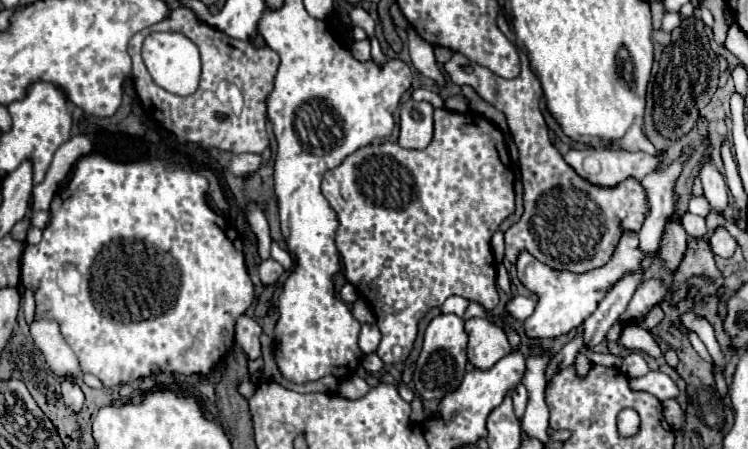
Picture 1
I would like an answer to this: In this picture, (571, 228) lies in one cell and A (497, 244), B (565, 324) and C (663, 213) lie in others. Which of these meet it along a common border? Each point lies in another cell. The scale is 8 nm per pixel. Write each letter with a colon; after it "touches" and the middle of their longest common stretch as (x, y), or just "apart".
A: touches (504, 243)
B: touches (573, 271)
C: touches (645, 202)

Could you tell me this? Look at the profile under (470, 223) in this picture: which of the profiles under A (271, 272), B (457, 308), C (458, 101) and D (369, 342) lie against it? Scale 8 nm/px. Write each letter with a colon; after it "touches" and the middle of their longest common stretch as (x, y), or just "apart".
A: apart
B: touches (454, 295)
C: touches (456, 111)
D: touches (380, 338)

